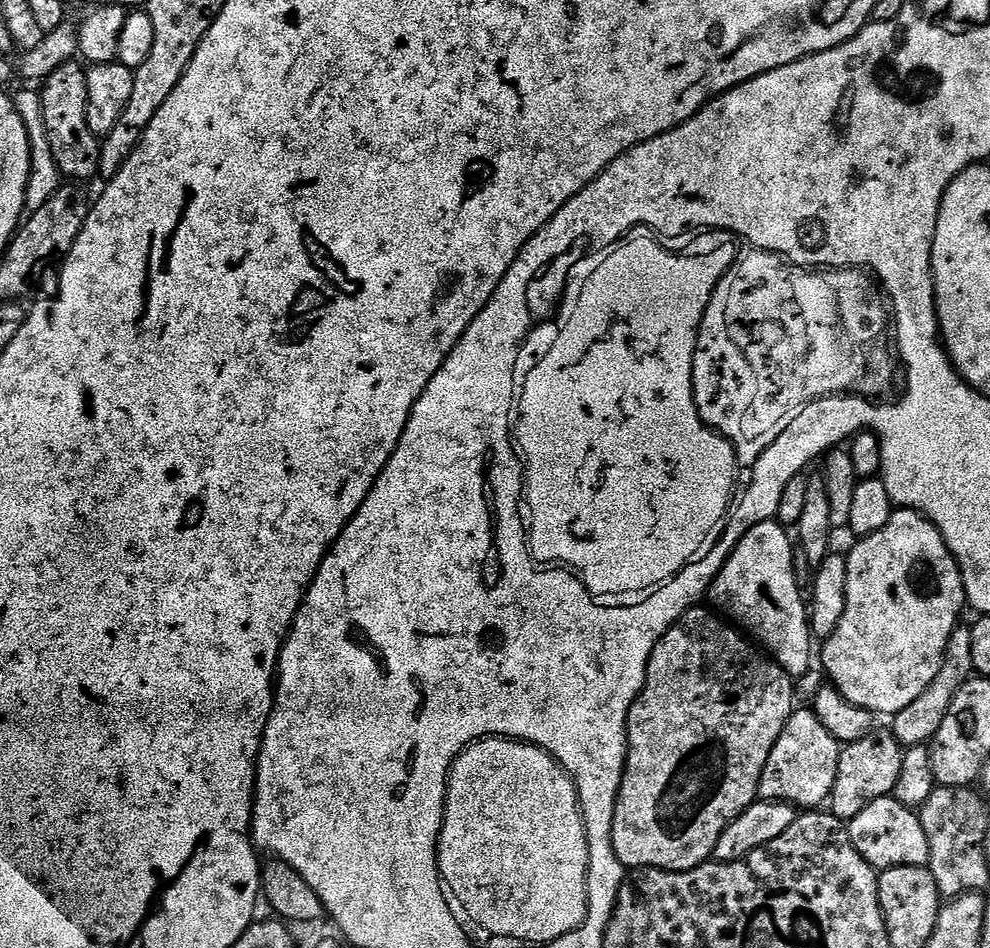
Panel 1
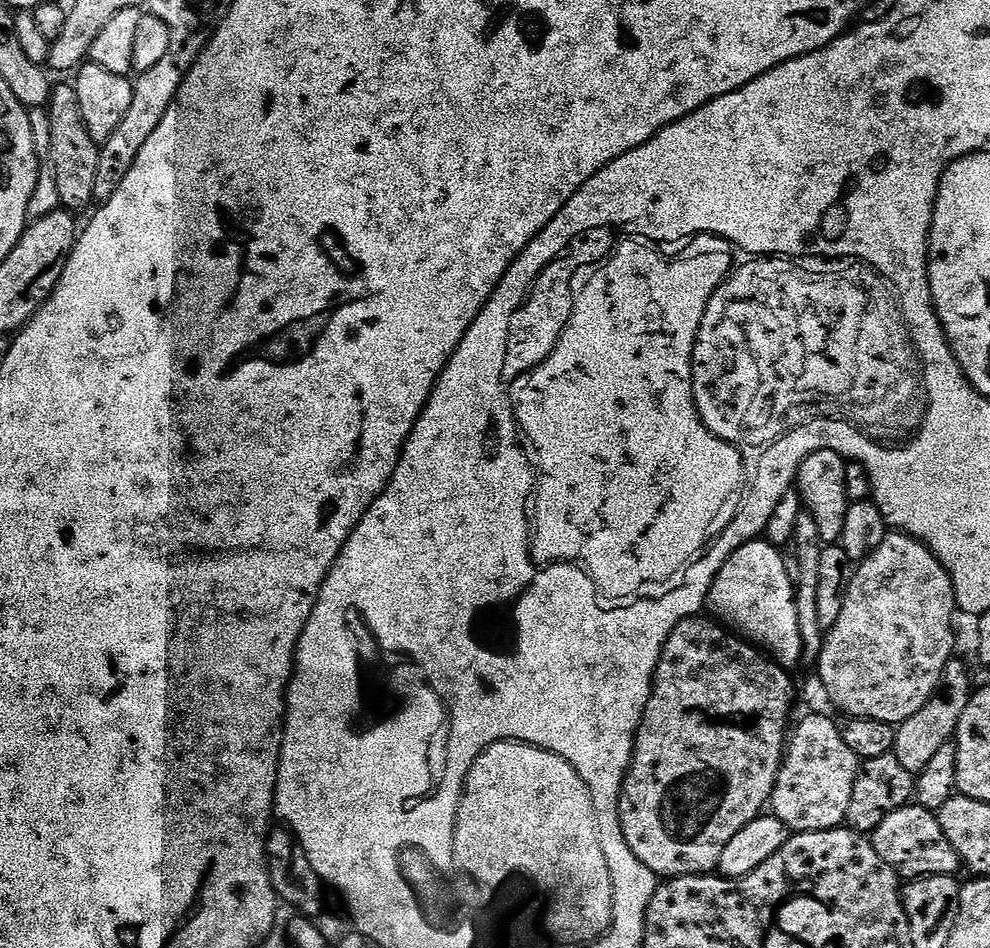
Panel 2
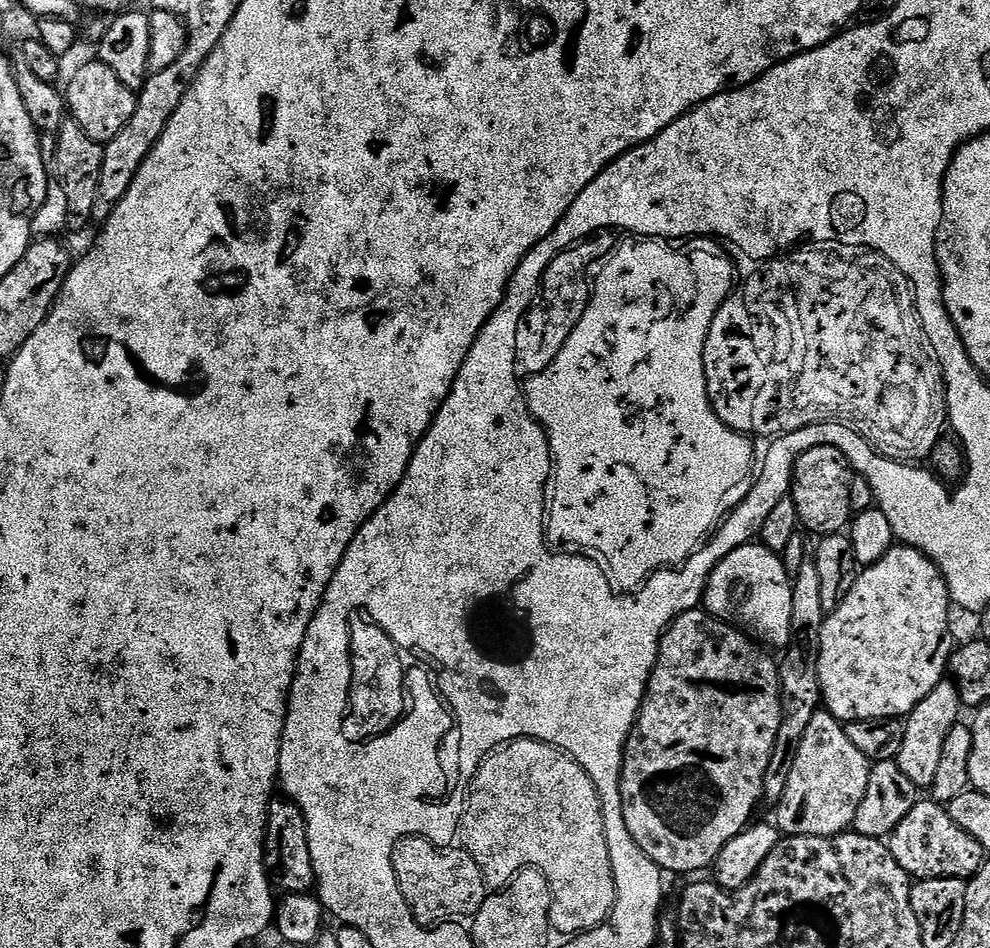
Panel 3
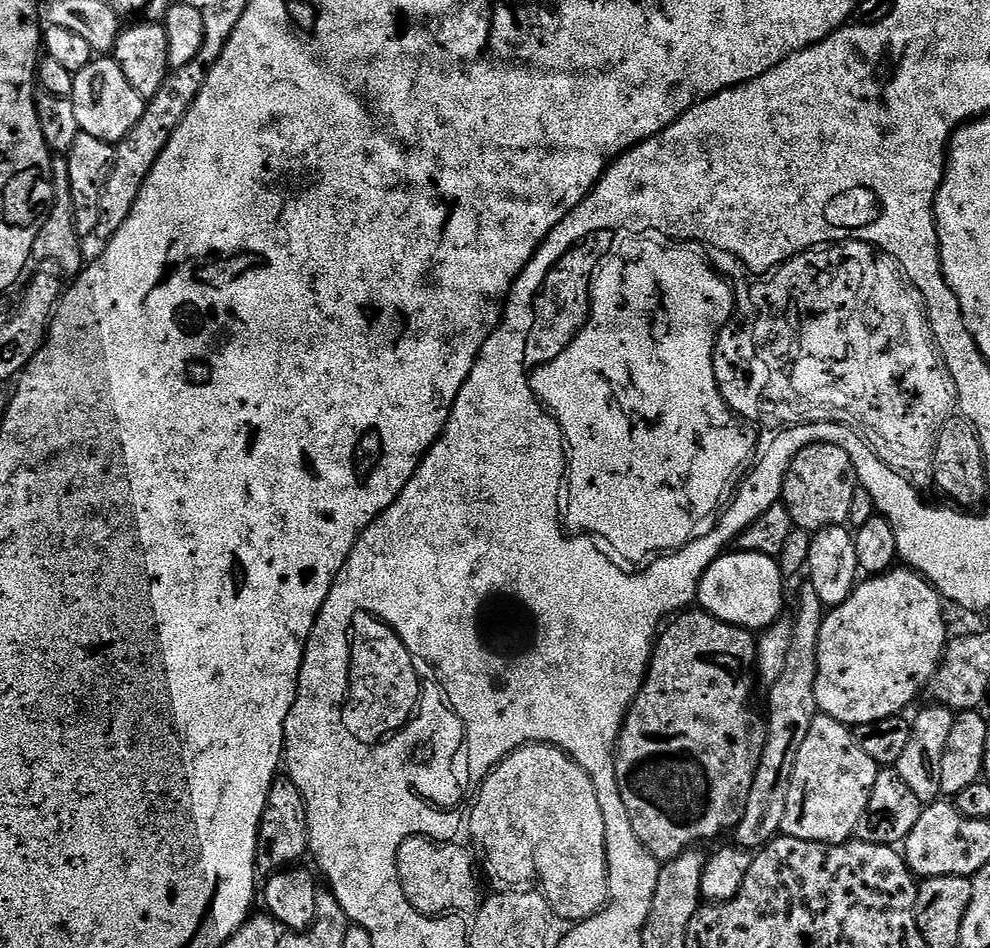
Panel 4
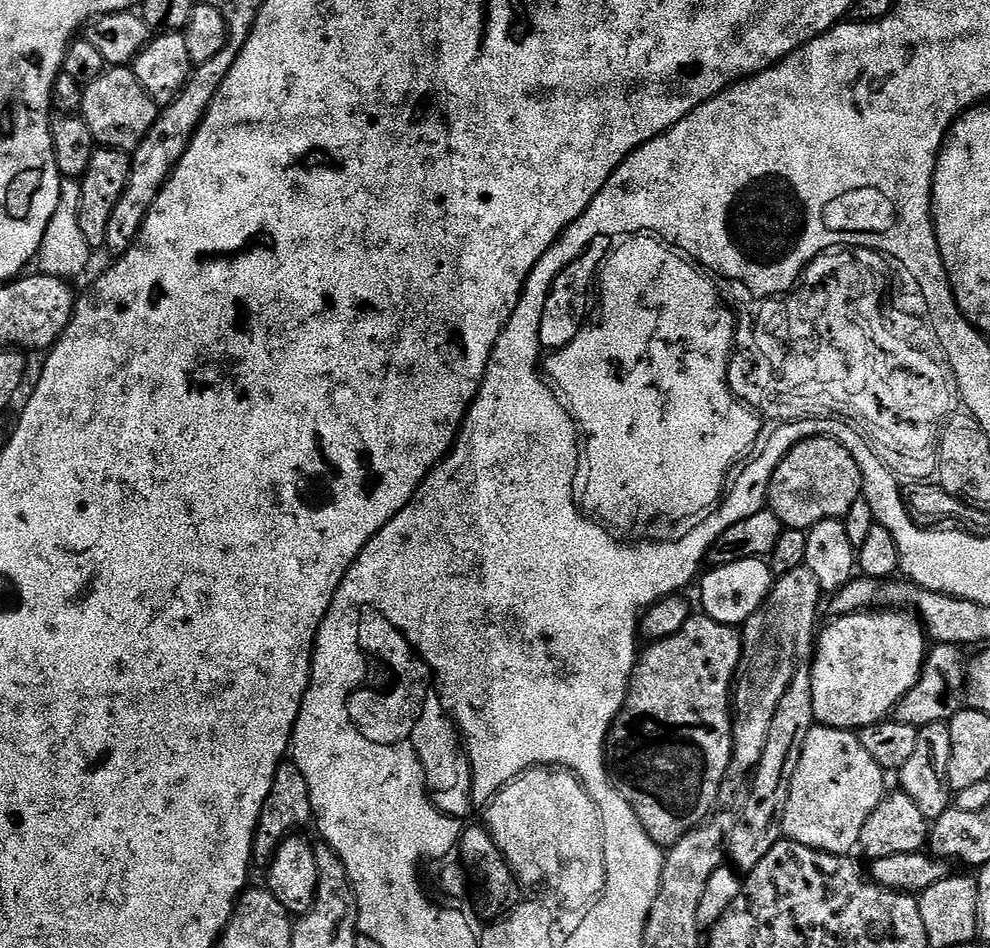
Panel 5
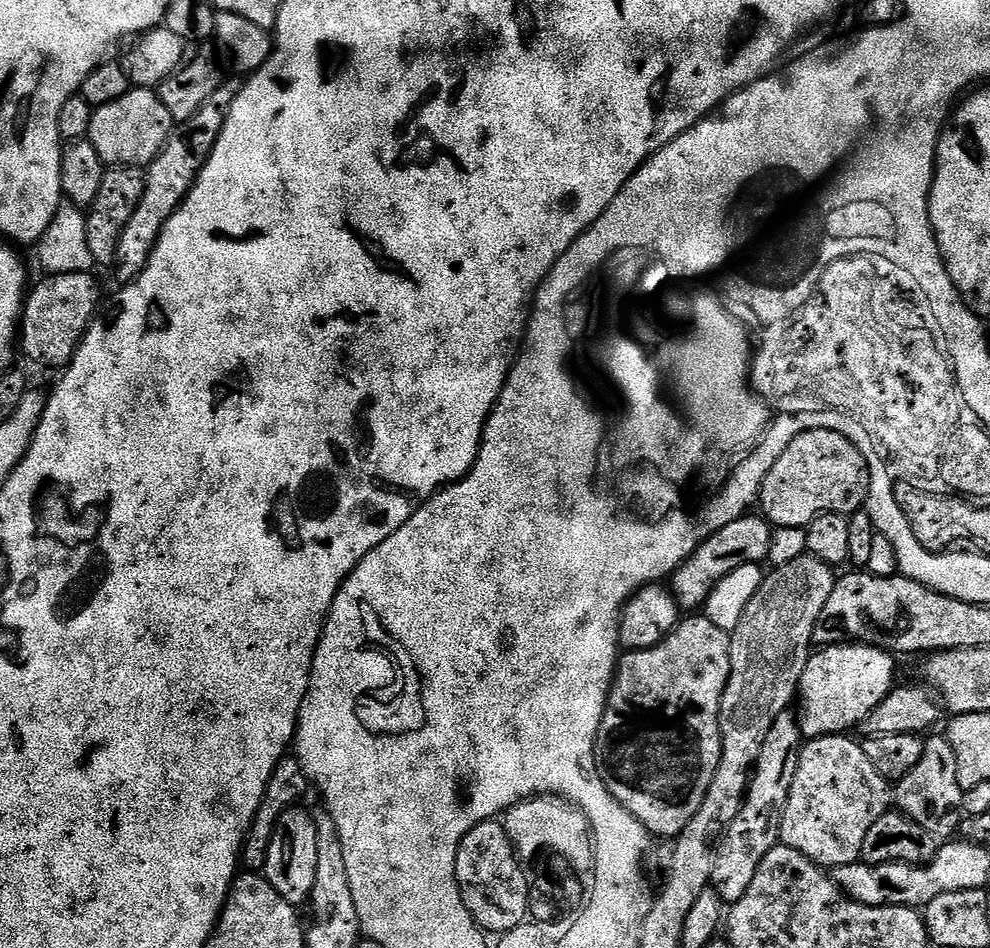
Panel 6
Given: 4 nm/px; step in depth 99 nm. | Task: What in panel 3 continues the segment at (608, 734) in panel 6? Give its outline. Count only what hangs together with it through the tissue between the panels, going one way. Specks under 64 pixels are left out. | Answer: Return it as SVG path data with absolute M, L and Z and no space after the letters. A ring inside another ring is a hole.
M707 610L683 612L660 639L660 653L656 659L656 669L648 683L640 712L636 715L636 724L628 736L624 747L624 765L622 766L622 814L626 814L626 827L638 846L665 873L700 872L703 868L711 869L715 865L718 854L739 832L743 832L753 819L752 811L756 803L761 803L764 795L764 779L766 766L770 766L770 758L774 754L774 746L778 742L778 726L782 726L784 698L780 694L780 665L767 656L769 653L751 636L744 635L738 628L733 628L725 620L712 616Z

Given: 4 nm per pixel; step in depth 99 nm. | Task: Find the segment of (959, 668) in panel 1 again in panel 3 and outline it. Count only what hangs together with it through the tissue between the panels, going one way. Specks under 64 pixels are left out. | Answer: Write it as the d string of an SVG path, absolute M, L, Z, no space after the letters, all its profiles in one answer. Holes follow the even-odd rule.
M945 678L940 681L914 710L908 713L904 720L906 738L902 738L902 750L896 755L896 765L914 782L918 790L931 789L934 777L938 771L940 759L942 759L942 745L946 742L946 734L961 719L962 705L960 702L960 692L951 679Z

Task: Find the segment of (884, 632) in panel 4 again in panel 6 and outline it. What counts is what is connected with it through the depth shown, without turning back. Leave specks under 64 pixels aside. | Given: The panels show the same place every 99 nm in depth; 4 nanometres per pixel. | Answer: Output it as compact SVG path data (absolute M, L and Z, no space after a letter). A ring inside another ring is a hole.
M863 642L830 644L813 651L806 662L798 693L798 719L800 732L808 740L819 736L839 736L851 733L852 727L863 725L865 718L879 706L882 698L892 693L896 680L896 660L891 651Z

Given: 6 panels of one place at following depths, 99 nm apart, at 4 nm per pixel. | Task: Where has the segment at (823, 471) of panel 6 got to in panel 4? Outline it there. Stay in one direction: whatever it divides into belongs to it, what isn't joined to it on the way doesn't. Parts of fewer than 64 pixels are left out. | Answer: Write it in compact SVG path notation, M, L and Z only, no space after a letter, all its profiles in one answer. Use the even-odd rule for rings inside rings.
M811 444L793 458L788 473L784 475L782 503L797 529L809 528L809 533L815 534L822 528L848 524L857 487L854 462L850 462L850 454L846 454L842 446Z

